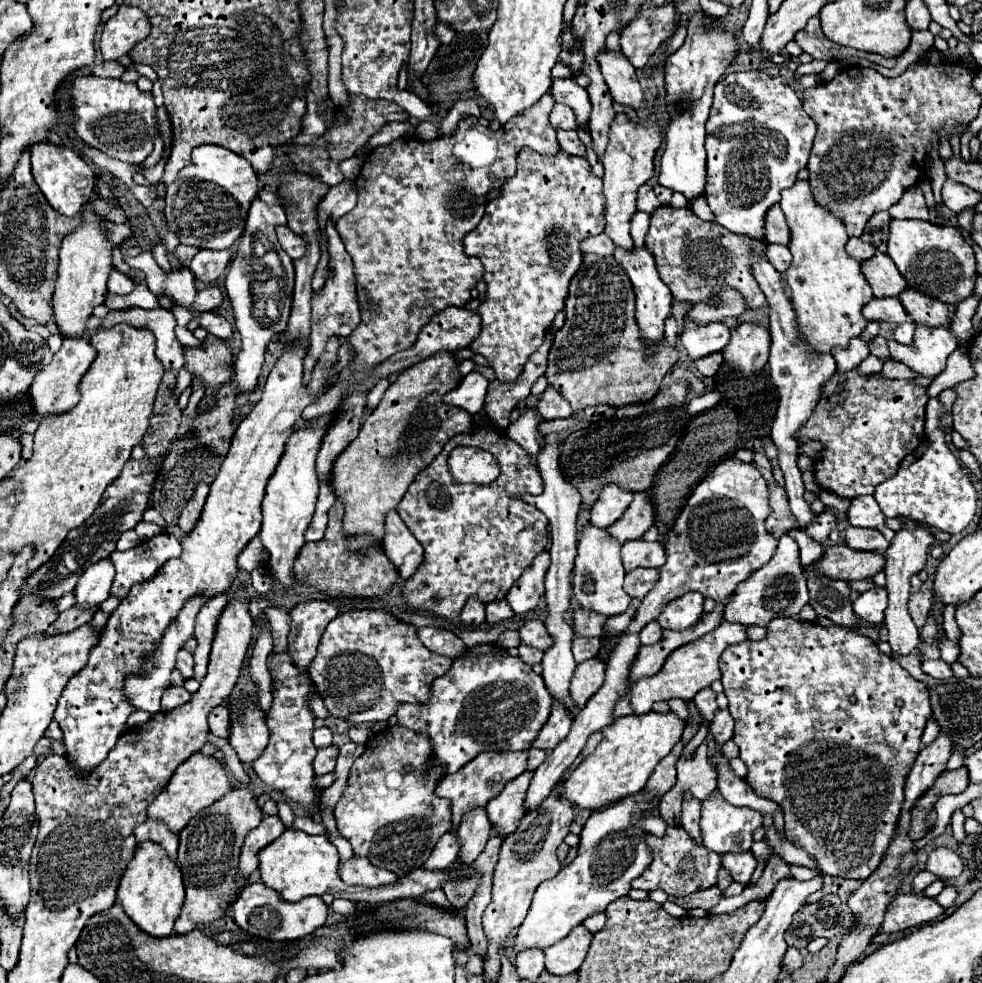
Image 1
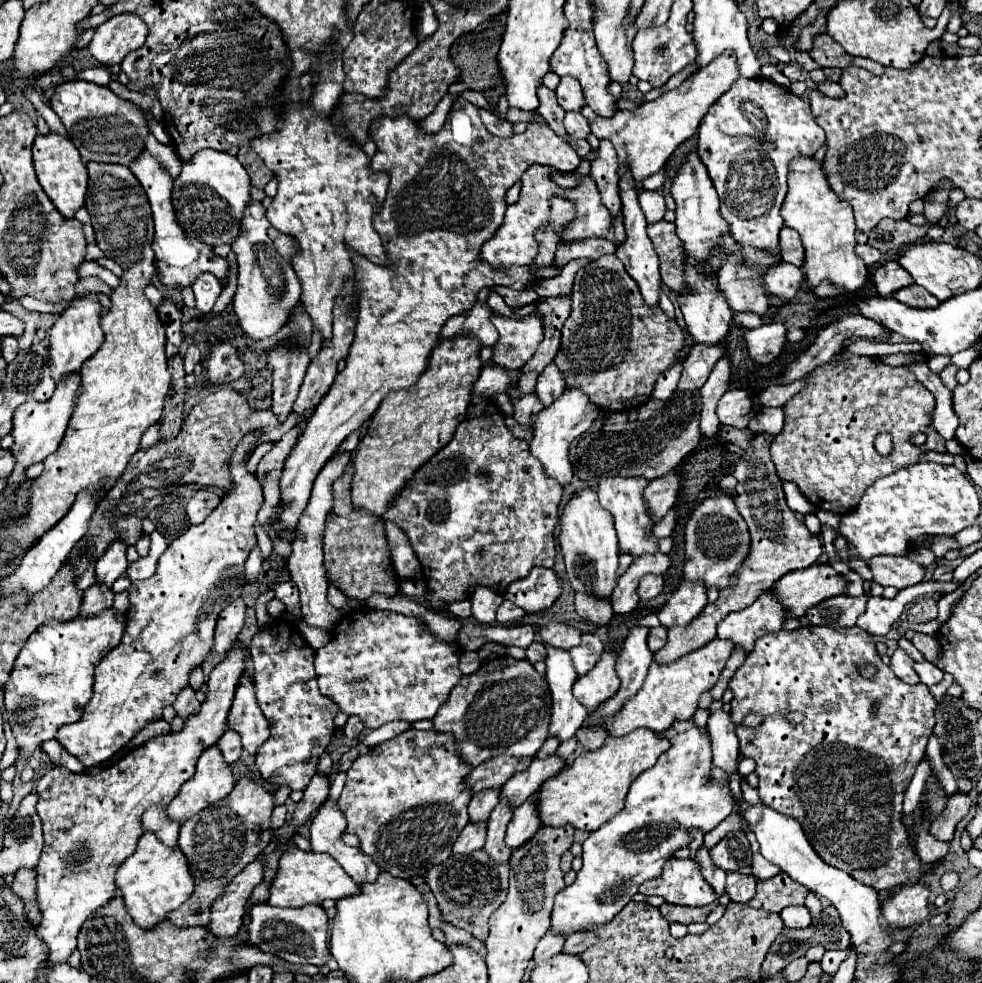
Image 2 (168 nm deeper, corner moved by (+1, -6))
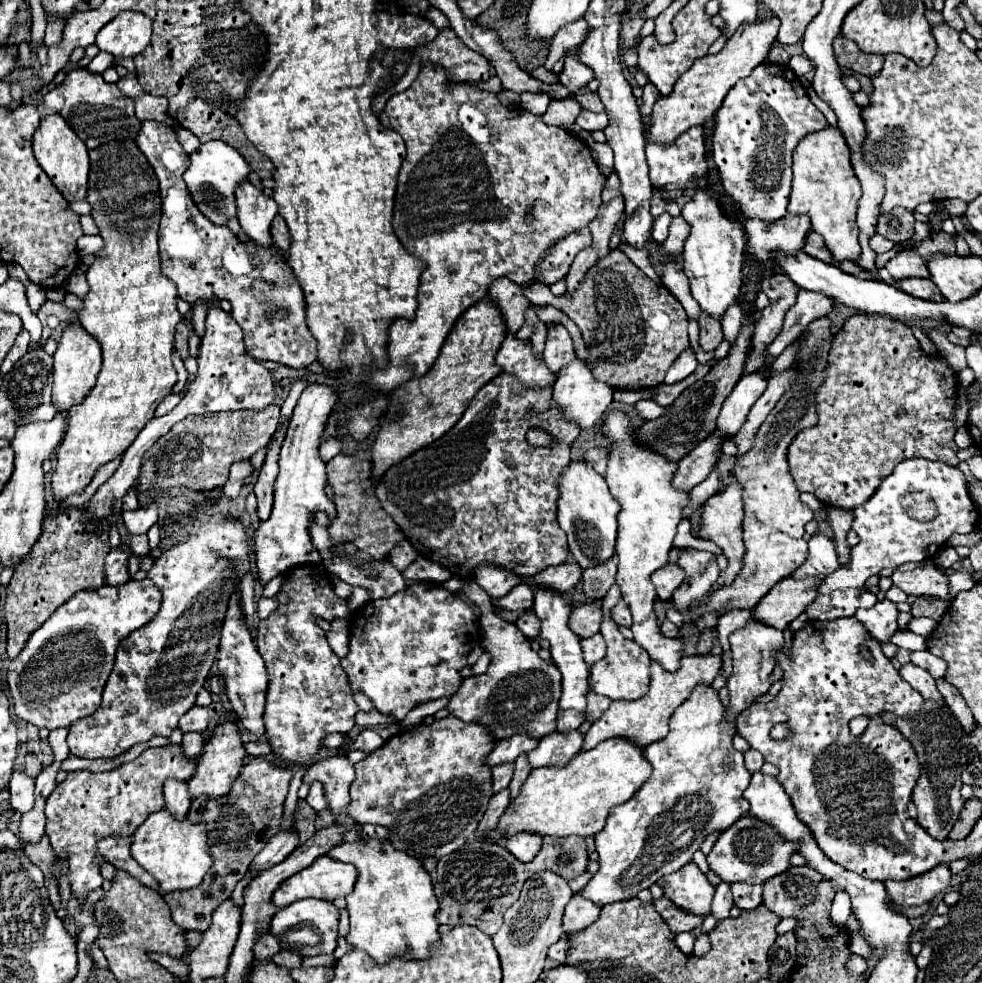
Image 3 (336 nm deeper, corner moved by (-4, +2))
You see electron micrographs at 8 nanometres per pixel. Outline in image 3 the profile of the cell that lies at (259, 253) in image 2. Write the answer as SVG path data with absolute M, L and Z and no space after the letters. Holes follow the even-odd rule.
M246 180L236 190L236 206L240 226L246 230L250 240L260 246L272 246L270 222L278 214L276 202Z

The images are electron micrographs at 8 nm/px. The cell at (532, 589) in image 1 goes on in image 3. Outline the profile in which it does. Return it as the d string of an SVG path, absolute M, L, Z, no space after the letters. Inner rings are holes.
M564 562L558 566L550 566L536 576L524 578L524 584L540 584L558 592L568 592L580 582L580 578L582 578L582 568L576 562Z

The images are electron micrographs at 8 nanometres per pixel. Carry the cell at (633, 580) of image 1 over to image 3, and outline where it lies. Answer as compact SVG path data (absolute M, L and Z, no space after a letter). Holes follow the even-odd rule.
M666 564L664 568L656 570L652 574L652 582L656 586L658 598L662 602L672 602L672 594L682 584L682 578L684 578L684 574L678 564Z

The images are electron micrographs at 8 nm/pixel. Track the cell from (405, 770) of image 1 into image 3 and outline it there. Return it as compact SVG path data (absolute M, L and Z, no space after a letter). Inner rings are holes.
M454 716L434 720L432 724L418 724L414 728L402 730L400 734L392 736L384 746L370 752L368 758L364 758L364 760L360 760L356 764L356 780L350 786L350 806L348 806L346 814L350 814L358 824L382 824L386 828L392 828L394 834L390 834L390 840L392 840L396 850L412 854L418 860L424 860L424 858L430 858L430 856L442 858L442 856L446 856L446 854L450 854L450 852L454 852L454 850L458 850L458 848L462 848L466 844L466 840L476 832L478 822L482 820L482 814L486 812L486 806L488 806L490 798L494 796L492 768L486 766L486 758L488 758L490 750L494 750L494 744L496 744L496 738L490 734L490 730L486 730L486 726L482 726L482 724L466 724L466 722L462 722L460 718L454 718Z

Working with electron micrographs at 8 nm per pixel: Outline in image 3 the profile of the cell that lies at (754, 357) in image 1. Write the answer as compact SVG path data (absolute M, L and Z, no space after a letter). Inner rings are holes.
M800 290L798 292L798 302L786 312L782 332L768 346L768 354L774 356L774 358L780 356L784 352L784 348L790 346L808 328L808 324L812 320L830 314L832 308L834 308L834 300L826 298L824 294Z

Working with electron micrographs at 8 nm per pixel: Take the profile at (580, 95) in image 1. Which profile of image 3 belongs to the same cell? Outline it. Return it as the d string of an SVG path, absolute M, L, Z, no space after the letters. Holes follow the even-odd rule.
M568 50L564 54L564 68L558 76L560 84L564 84L574 94L580 88L584 88L592 78L594 78L594 72L584 62L578 62L578 58L574 58L574 50Z

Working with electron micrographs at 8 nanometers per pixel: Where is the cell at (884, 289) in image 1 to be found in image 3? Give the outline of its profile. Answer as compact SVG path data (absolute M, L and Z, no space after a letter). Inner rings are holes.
M902 250L896 258L886 264L886 270L894 276L894 280L904 278L930 278L930 270L926 268L926 260L916 250Z

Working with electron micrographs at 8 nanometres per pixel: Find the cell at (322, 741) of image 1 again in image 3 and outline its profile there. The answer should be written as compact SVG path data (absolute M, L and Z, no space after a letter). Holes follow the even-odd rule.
M340 754L328 756L308 768L304 782L310 784L312 780L320 780L324 784L334 822L348 828L346 842L360 842L362 840L360 830L358 830L354 818L350 818L346 814L346 806L350 804L348 788L354 782L354 764L346 756L340 756Z

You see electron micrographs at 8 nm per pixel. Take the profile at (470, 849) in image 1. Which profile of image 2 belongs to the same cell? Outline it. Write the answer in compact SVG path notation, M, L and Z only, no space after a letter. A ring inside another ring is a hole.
M483 790L475 794L469 802L469 822L487 822L489 814L493 812L493 806L499 802L499 790Z

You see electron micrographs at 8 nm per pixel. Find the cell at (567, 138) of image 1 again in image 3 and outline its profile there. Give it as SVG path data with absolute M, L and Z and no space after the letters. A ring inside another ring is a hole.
M578 18L578 22L572 22L570 26L564 26L552 38L550 54L548 54L548 60L546 60L544 68L552 70L552 64L556 64L568 52L568 48L576 48L578 42L582 42L582 38L586 38L586 22L584 22L584 18Z

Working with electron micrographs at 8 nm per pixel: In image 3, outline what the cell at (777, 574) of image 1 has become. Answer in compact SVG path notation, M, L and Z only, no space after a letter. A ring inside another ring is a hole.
M750 620L746 628L736 630L730 636L730 648L732 648L732 676L728 678L728 692L730 692L730 708L726 710L728 720L736 720L736 716L746 710L758 696L766 694L772 686L770 674L776 666L774 662L774 650L780 650L784 644L784 634L776 628L764 626L758 620Z

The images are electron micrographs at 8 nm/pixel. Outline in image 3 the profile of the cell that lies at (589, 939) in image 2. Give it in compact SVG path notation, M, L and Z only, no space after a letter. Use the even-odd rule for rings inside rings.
M562 938L560 942L556 942L556 944L550 946L548 958L556 960L558 964L564 964L564 960L566 960L566 948L568 948L568 942L566 942L566 938Z

